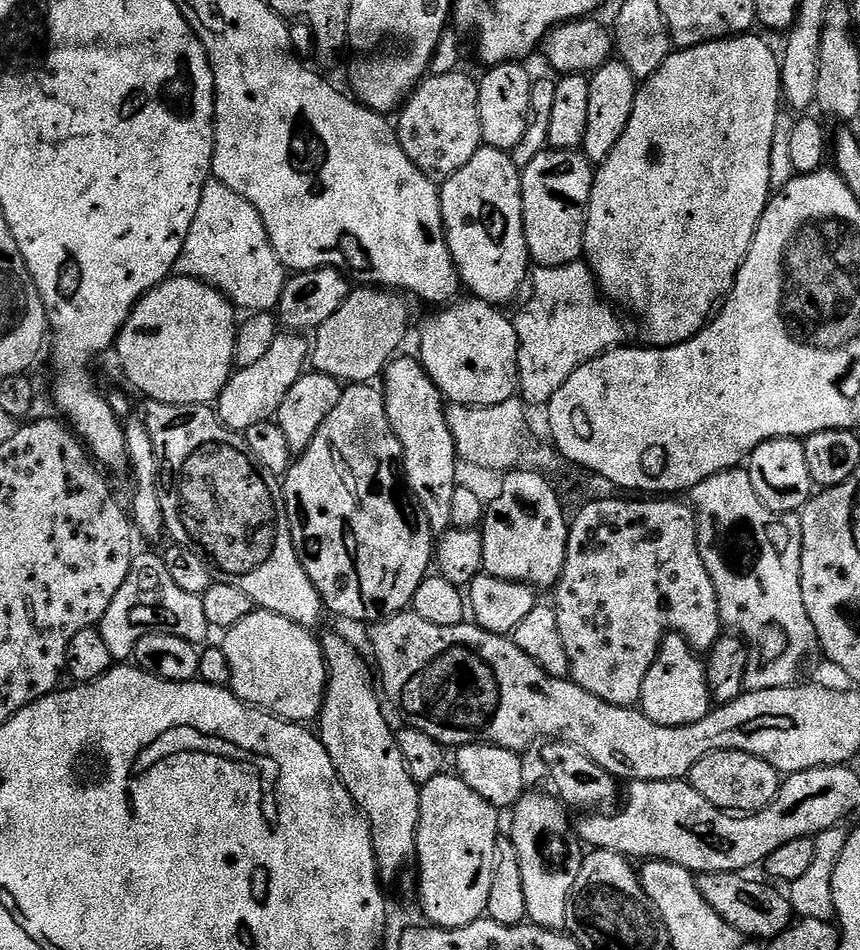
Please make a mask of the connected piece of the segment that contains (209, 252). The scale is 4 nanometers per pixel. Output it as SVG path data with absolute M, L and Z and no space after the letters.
M214 178L202 190L198 214L194 214L194 226L186 234L186 246L182 246L175 271L217 288L237 309L245 308L248 314L279 309L286 279L284 263L270 242L270 234L266 234L258 210L242 194L234 194L230 186L222 186Z

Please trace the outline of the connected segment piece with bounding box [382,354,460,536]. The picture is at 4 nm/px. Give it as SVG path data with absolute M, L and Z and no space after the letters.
M397 355L382 373L384 405L390 426L398 442L402 442L405 484L427 518L433 535L441 536L452 527L451 499L459 483L460 462L450 434L444 397L419 359L404 355Z

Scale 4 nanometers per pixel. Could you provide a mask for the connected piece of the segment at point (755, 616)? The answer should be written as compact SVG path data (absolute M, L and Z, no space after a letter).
M743 467L720 471L704 479L689 491L688 500L696 513L696 541L702 562L714 582L721 621L725 625L733 624L737 633L744 632L740 634L748 648L745 689L757 692L795 685L808 651L816 644L816 631L808 617L806 602L802 602L800 516L770 511L758 498L748 471Z

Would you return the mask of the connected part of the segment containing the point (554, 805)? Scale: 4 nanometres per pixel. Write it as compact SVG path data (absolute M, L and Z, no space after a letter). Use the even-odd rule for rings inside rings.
M528 790L511 809L510 815L512 815L510 839L518 854L518 870L522 870L522 890L526 890L528 920L533 924L548 928L551 932L561 931L566 922L568 899L574 890L574 882L578 879L578 870L585 858L585 853L580 852L582 844L574 831L573 823L568 822L569 813L555 795L547 796L544 792Z

